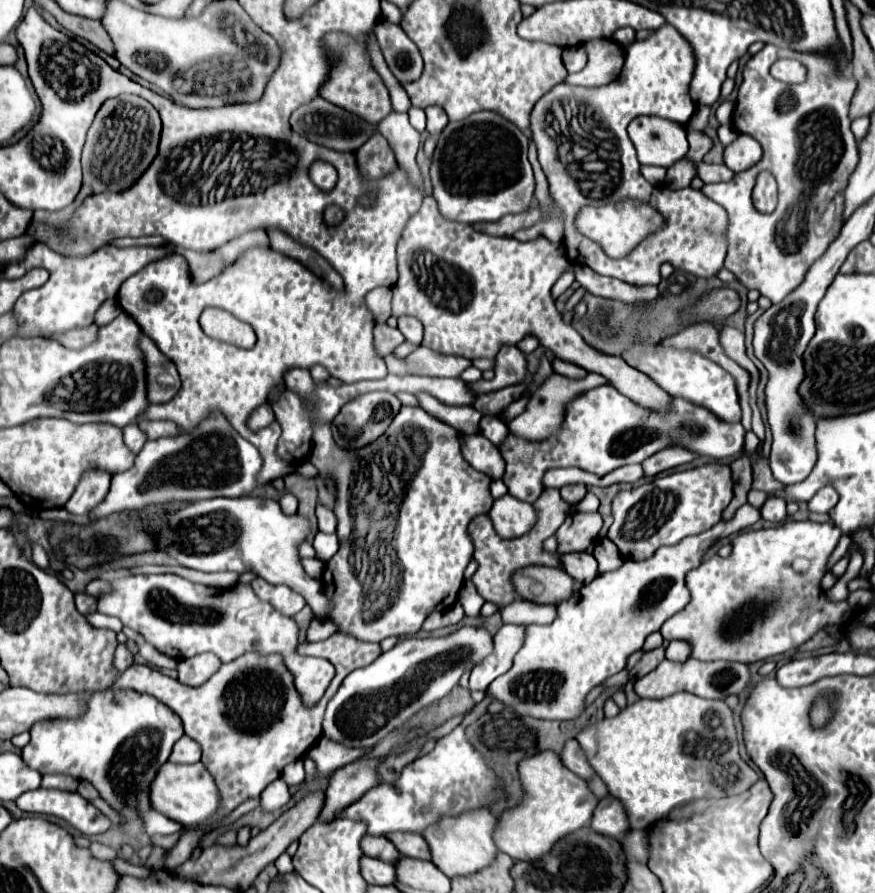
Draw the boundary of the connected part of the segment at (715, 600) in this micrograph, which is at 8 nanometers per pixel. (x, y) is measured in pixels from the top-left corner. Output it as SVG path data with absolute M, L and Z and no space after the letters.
M786 522L778 528L748 530L738 534L732 544L732 554L720 558L714 554L710 560L704 560L698 568L690 570L686 576L686 586L690 590L690 604L668 618L660 632L664 640L684 640L692 646L692 658L712 662L712 660L730 660L752 664L758 660L772 658L776 654L798 648L810 640L816 632L832 626L844 624L852 616L852 606L848 600L832 602L822 590L822 578L826 574L828 558L838 546L840 532L836 526L824 522Z

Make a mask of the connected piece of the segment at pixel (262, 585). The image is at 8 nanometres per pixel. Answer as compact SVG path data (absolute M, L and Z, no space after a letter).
M256 578L252 582L252 588L262 600L270 602L278 612L282 612L286 616L294 616L306 606L304 598L300 598L300 594L296 594L292 588L288 588L284 584L274 586L274 584L264 582L262 578Z

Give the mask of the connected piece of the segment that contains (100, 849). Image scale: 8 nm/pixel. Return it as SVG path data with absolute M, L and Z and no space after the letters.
M98 842L90 844L90 852L98 860L114 860L114 856L116 856L116 850L112 850L112 848L104 846L104 844L98 844Z

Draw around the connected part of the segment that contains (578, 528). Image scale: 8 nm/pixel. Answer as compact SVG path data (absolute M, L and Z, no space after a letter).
M572 512L564 520L564 524L558 528L558 552L584 552L596 538L602 528L602 516L598 512L594 514L582 514Z

